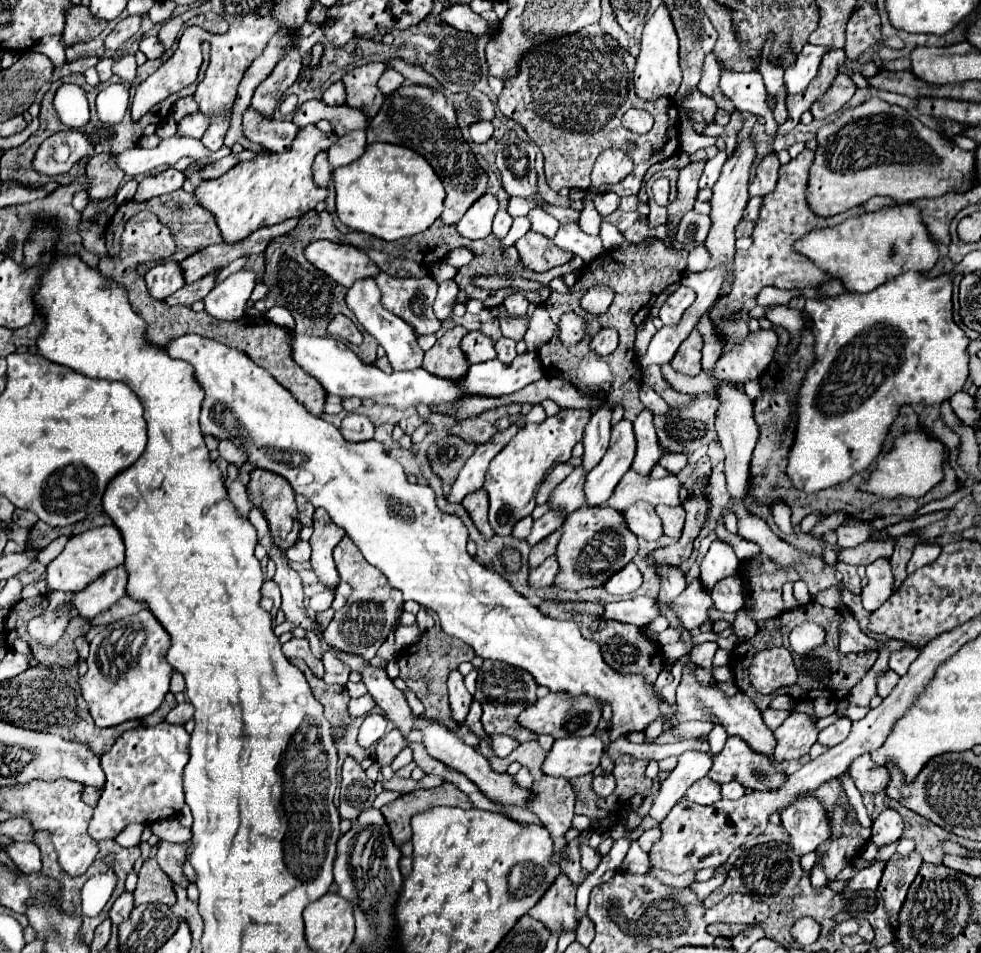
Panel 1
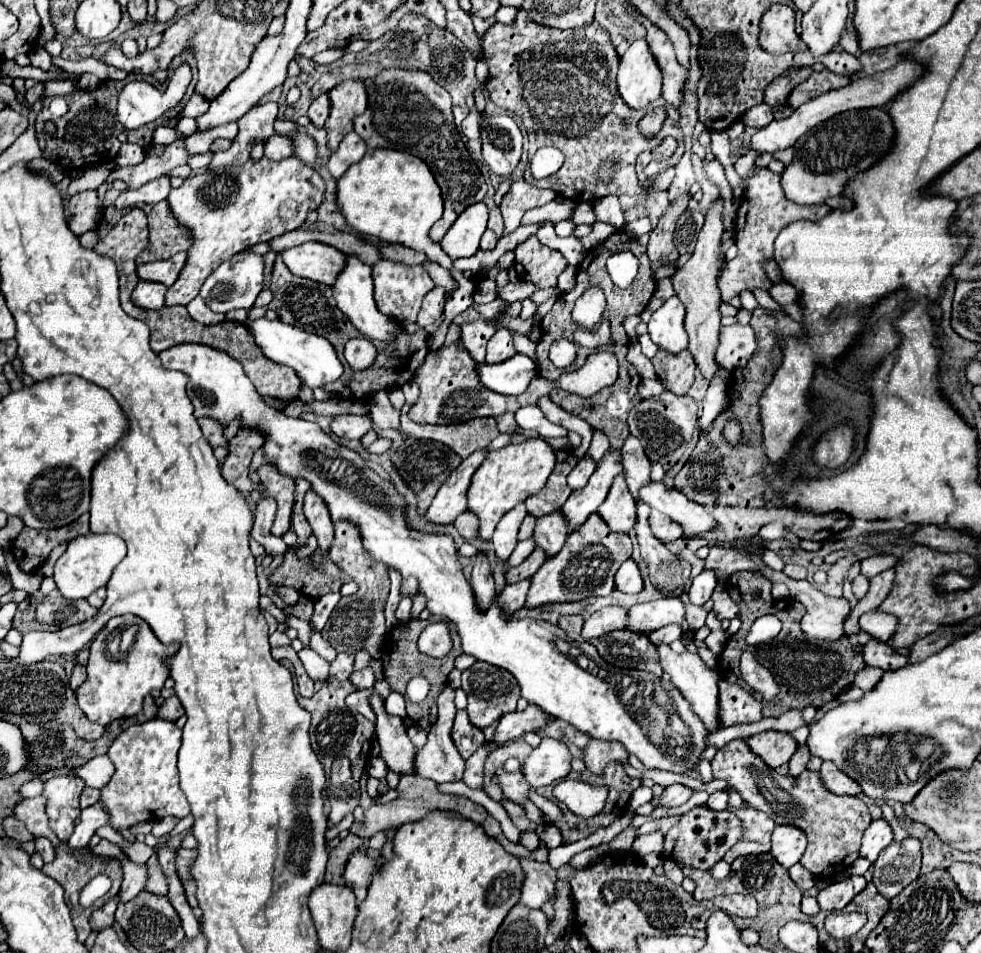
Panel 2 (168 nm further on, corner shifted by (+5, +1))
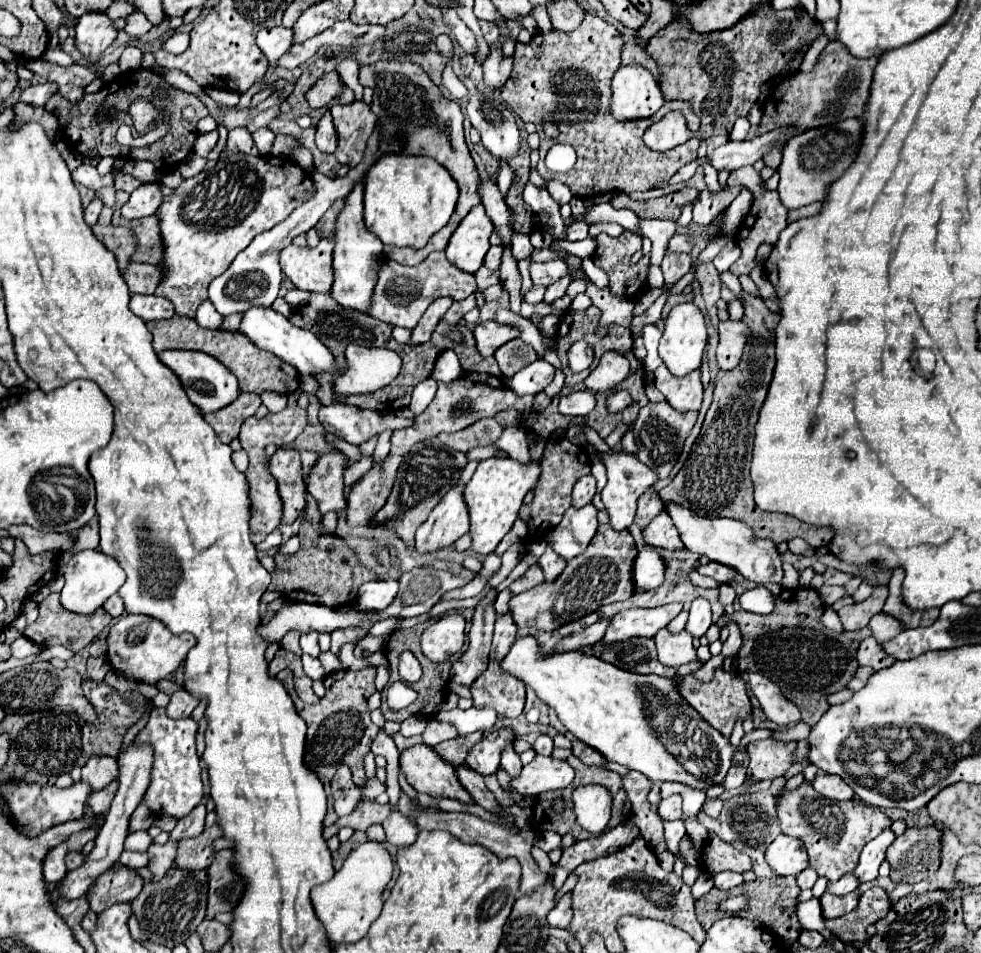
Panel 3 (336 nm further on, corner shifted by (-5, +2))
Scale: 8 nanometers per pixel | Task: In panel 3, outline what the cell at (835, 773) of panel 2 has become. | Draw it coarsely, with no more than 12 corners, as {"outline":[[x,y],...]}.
{"outline":[[816,774],[812,788],[828,800],[850,800],[852,788],[840,776]]}

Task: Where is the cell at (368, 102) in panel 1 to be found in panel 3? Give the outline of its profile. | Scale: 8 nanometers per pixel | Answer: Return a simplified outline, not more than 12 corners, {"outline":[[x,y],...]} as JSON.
{"outline":[[366,102],[334,104],[334,156],[354,168],[376,116]]}

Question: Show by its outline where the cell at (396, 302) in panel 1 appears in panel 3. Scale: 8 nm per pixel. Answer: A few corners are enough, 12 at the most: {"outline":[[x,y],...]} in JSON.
{"outline":[[432,252],[384,260],[368,316],[412,330],[440,296],[464,300],[472,274]]}

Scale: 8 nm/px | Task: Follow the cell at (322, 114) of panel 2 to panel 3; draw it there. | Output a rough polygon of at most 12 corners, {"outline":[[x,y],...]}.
{"outline":[[330,112],[316,126],[316,146],[324,154],[336,150]]}

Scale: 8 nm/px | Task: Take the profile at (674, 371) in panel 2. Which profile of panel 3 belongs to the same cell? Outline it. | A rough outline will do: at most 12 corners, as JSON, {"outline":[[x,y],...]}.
{"outline":[[668,368],[654,372],[656,388],[678,412],[702,404],[700,370],[676,378]]}

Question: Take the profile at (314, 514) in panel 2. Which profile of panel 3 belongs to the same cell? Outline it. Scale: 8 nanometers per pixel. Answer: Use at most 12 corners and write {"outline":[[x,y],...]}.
{"outline":[[340,452],[316,460],[306,488],[320,512],[342,512],[346,462]]}

